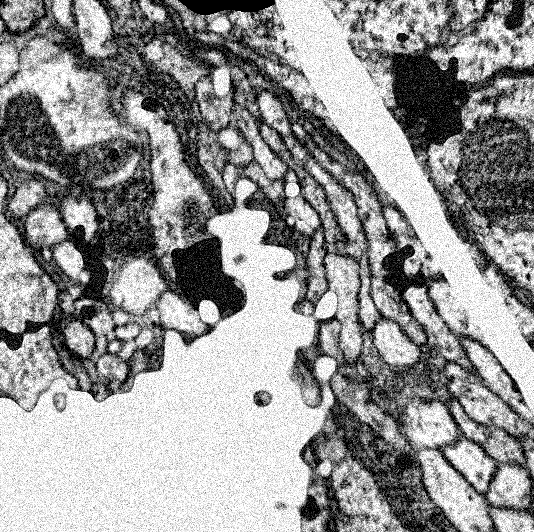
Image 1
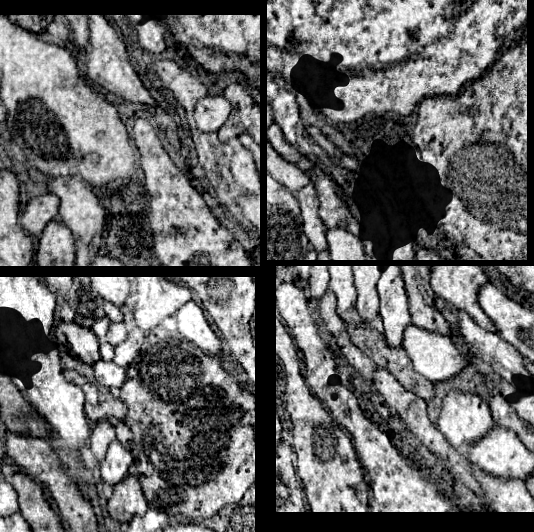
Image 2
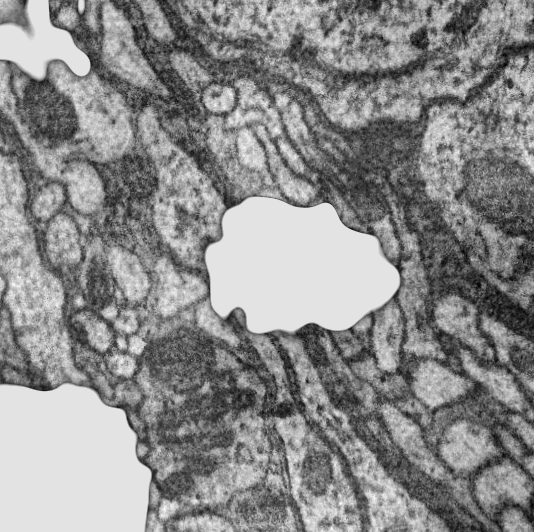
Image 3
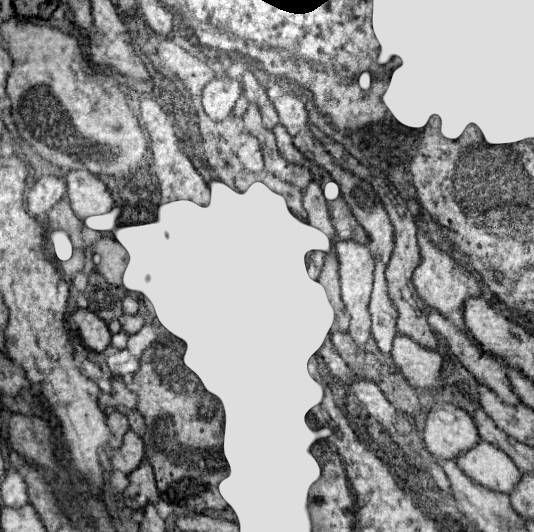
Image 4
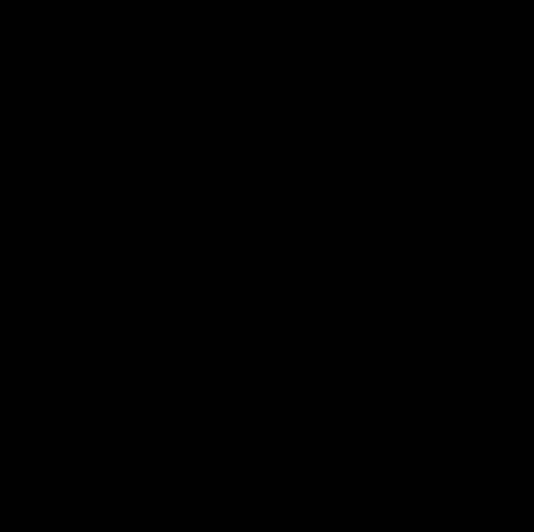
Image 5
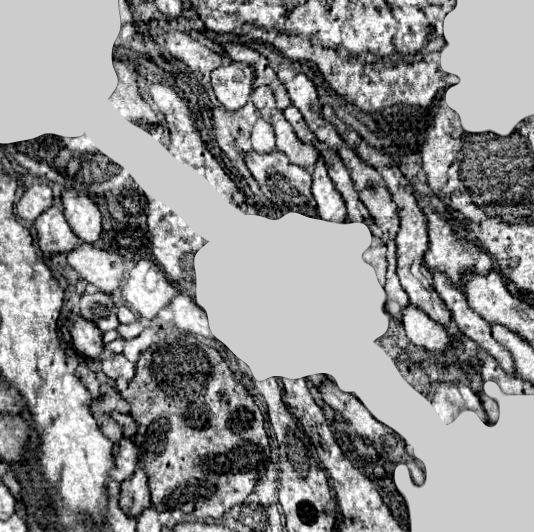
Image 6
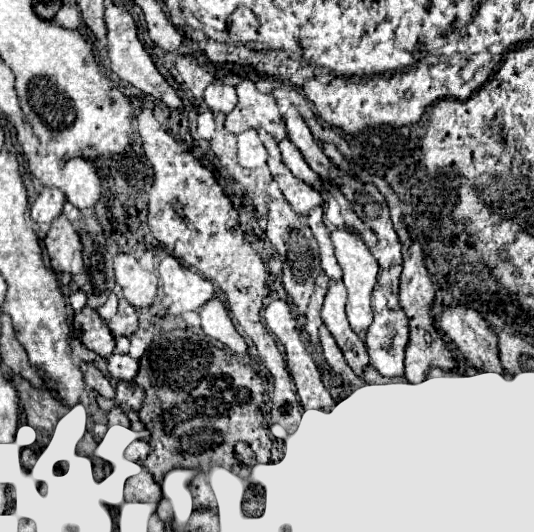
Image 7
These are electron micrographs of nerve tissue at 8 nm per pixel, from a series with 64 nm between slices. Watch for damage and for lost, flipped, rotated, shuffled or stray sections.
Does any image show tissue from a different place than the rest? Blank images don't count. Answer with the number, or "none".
none

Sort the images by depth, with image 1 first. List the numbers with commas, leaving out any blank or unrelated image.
1, 6, 4, 2, 3, 7

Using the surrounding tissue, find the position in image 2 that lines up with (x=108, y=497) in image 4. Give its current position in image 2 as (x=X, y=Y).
(x=95, y=508)

